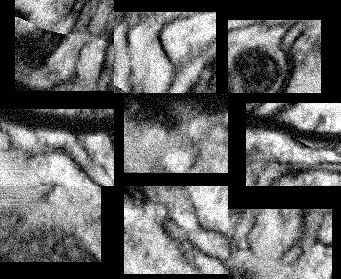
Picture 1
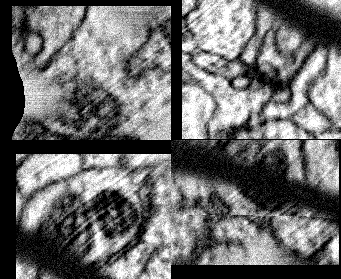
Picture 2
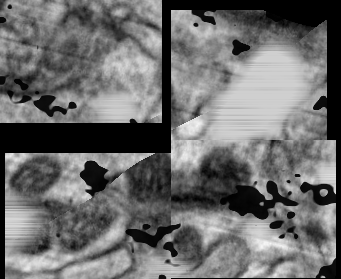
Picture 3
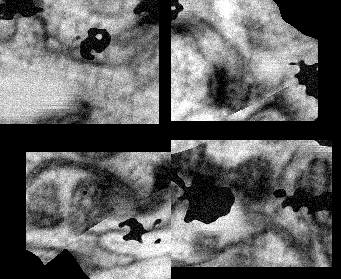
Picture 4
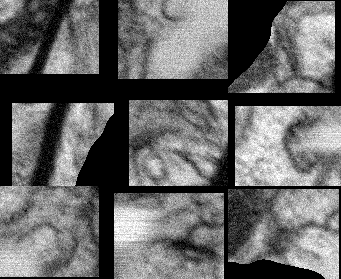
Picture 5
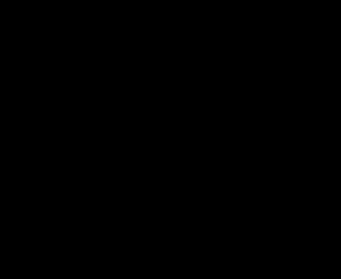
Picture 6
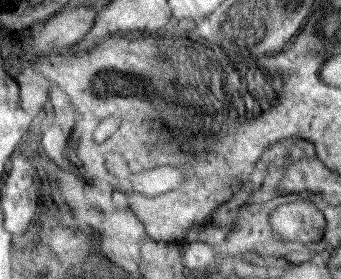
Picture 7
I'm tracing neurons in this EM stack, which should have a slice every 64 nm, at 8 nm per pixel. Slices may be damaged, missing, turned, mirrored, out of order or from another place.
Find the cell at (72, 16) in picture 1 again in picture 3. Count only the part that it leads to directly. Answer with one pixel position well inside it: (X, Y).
(253, 268)

